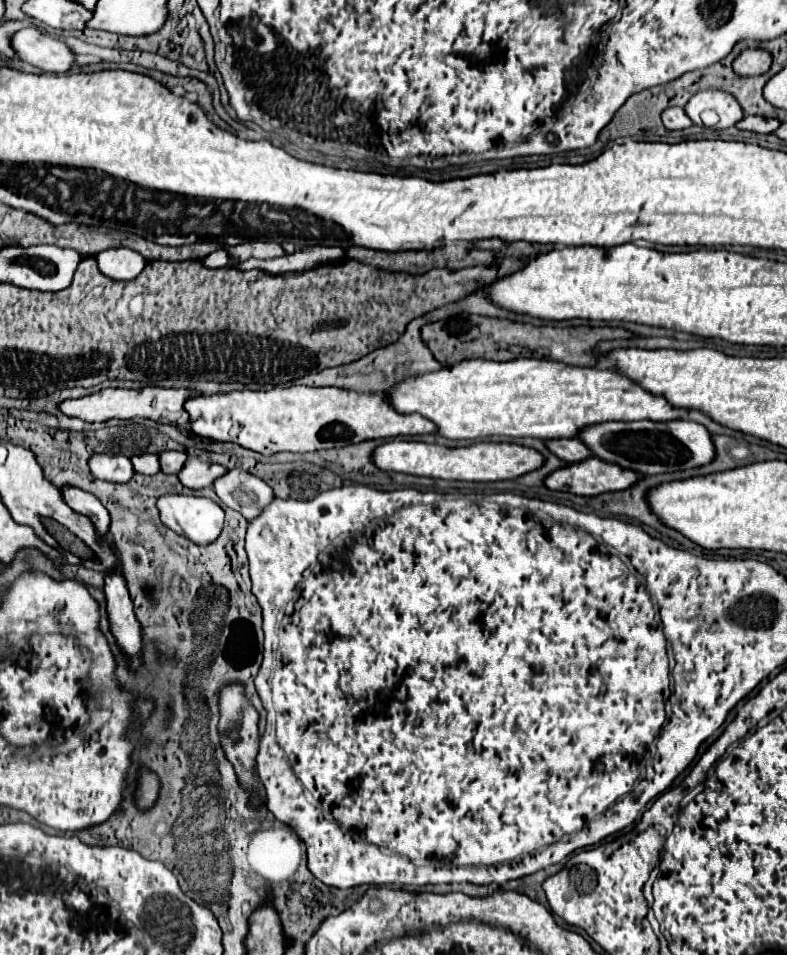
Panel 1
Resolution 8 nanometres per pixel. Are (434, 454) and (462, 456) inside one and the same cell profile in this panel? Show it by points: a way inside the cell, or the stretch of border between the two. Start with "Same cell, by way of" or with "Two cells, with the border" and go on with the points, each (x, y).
Same cell, by way of (447, 458)

